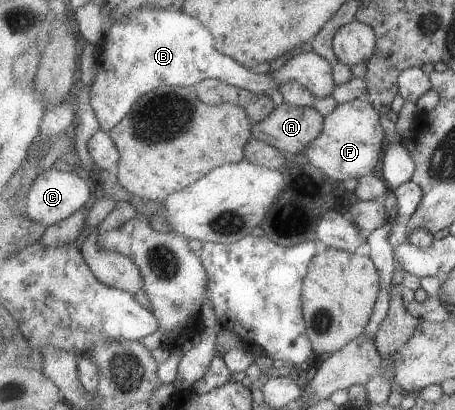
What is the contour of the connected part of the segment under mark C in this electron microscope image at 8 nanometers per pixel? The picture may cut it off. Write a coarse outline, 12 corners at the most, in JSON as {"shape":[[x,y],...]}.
{"shape":[[46,168],[25,196],[45,228],[88,206],[92,177]]}

